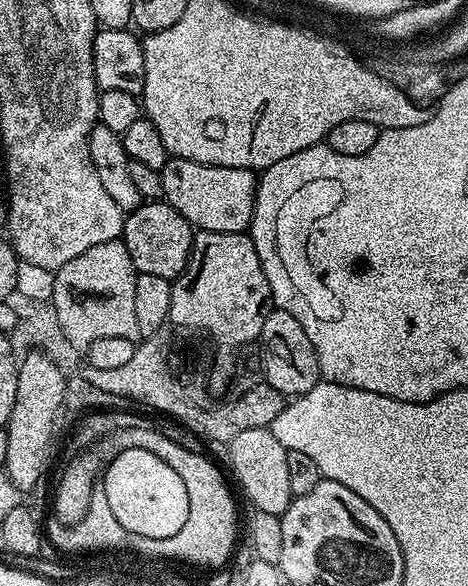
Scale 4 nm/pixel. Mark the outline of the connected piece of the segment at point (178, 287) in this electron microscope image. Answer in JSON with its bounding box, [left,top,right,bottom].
[169,231,271,343]

